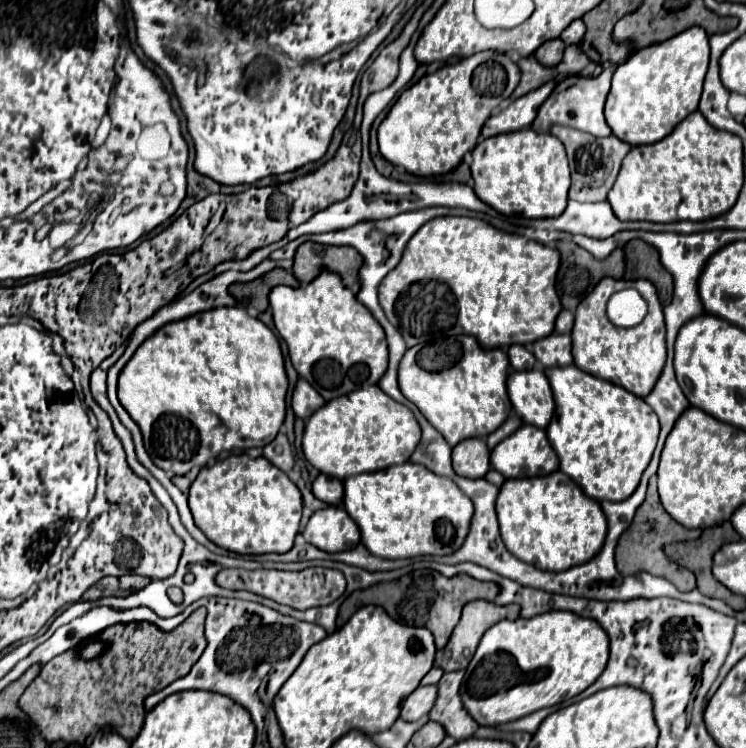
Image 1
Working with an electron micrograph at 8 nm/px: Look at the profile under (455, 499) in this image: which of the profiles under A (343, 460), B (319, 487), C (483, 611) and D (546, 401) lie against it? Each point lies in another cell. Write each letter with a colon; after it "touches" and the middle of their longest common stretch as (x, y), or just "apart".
A: touches (376, 470)
B: touches (343, 490)
C: apart
D: apart

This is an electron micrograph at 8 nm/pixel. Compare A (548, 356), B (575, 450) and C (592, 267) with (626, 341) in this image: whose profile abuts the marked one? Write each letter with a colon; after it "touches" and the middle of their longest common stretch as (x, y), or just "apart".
A: touches (571, 348)
B: touches (607, 380)
C: touches (594, 287)

